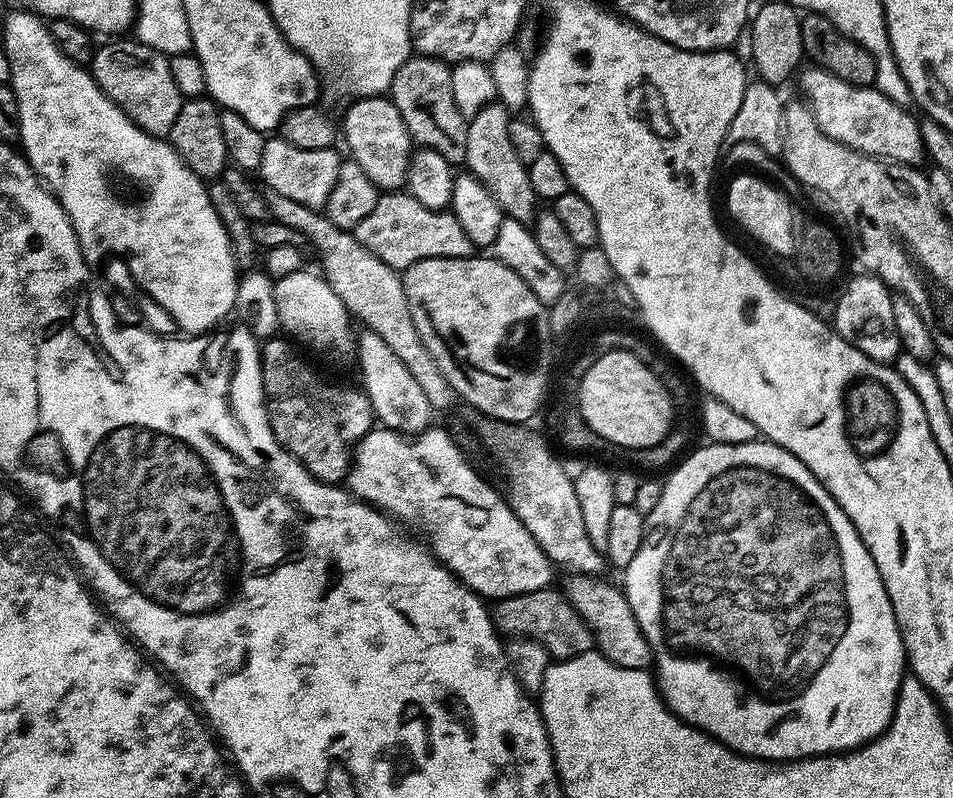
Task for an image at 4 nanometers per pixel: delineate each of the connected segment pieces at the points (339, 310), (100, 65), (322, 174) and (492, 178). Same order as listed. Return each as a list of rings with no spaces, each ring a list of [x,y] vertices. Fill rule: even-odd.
[[[308,271],[286,274],[274,283],[274,302],[278,305],[278,322],[281,329],[297,345],[305,344],[316,352],[329,352],[332,356],[348,356],[352,352],[353,355],[353,317],[342,302],[342,298],[338,298],[338,294],[334,294],[334,290],[326,283],[323,275],[316,273],[315,276]]]
[[[112,38],[109,44],[99,45],[95,49],[90,63],[92,77],[96,79],[96,85],[132,121],[146,134],[167,138],[170,134],[170,126],[174,126],[174,118],[178,118],[178,110],[182,110],[185,97],[181,96],[178,86],[174,86],[174,77],[170,74],[170,59],[164,53],[154,50],[148,44],[140,43],[139,39],[124,40],[128,38]]]
[[[268,138],[264,142],[262,166],[258,169],[258,176],[269,184],[267,187],[271,191],[286,194],[286,198],[294,198],[294,202],[302,202],[302,206],[320,210],[330,198],[334,182],[338,182],[342,156],[336,151],[335,147],[326,150],[298,150],[298,146],[290,146],[290,142]]]
[[[499,102],[488,104],[478,110],[478,114],[471,116],[468,120],[464,164],[467,171],[480,180],[482,186],[497,200],[507,219],[531,225],[538,211],[538,197],[534,194],[534,186],[530,186],[526,165],[520,161],[518,154],[514,154],[509,119],[508,109]]]

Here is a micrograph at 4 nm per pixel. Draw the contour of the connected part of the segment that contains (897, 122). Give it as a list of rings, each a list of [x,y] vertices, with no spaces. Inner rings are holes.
[[[808,66],[804,73],[799,73],[798,80],[799,78],[800,88],[805,96],[803,99],[811,108],[826,138],[834,138],[834,142],[842,142],[868,156],[893,160],[895,164],[916,166],[921,163],[920,159],[925,159],[924,142],[917,117],[912,117],[905,105],[886,98],[886,94],[882,94],[874,86],[860,88],[819,66]]]

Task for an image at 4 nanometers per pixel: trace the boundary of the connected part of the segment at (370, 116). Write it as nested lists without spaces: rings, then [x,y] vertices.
[[[361,97],[346,112],[341,121],[342,134],[350,146],[351,159],[359,163],[366,176],[381,191],[401,189],[408,177],[409,158],[414,150],[414,141],[406,128],[398,108],[389,97]]]

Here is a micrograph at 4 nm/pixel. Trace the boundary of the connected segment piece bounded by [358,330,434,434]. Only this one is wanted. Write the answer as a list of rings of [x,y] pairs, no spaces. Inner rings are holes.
[[[367,330],[358,336],[358,356],[360,352],[360,372],[364,375],[362,387],[372,407],[372,415],[383,427],[403,434],[417,434],[426,431],[433,423],[432,403],[422,394],[422,386],[402,366],[402,361],[378,338],[378,334]]]

